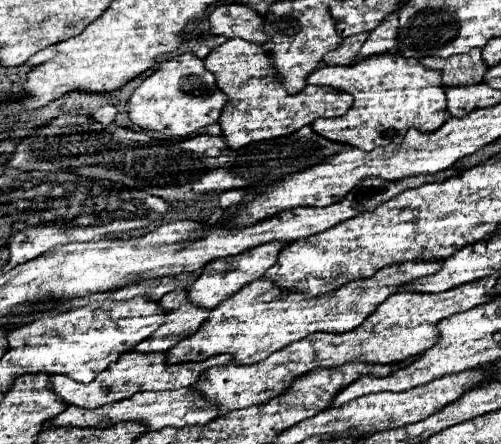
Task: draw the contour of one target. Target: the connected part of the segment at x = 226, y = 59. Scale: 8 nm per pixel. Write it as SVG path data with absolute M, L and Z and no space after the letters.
M242 38L226 40L204 58L204 68L216 76L216 82L228 96L226 108L222 108L218 122L222 126L226 144L234 150L248 146L250 142L288 136L298 128L312 124L316 118L342 116L352 106L350 94L326 86L306 86L298 94L288 94L284 86L278 84L274 68L270 66L272 64L268 52L264 54L264 46L246 42Z

